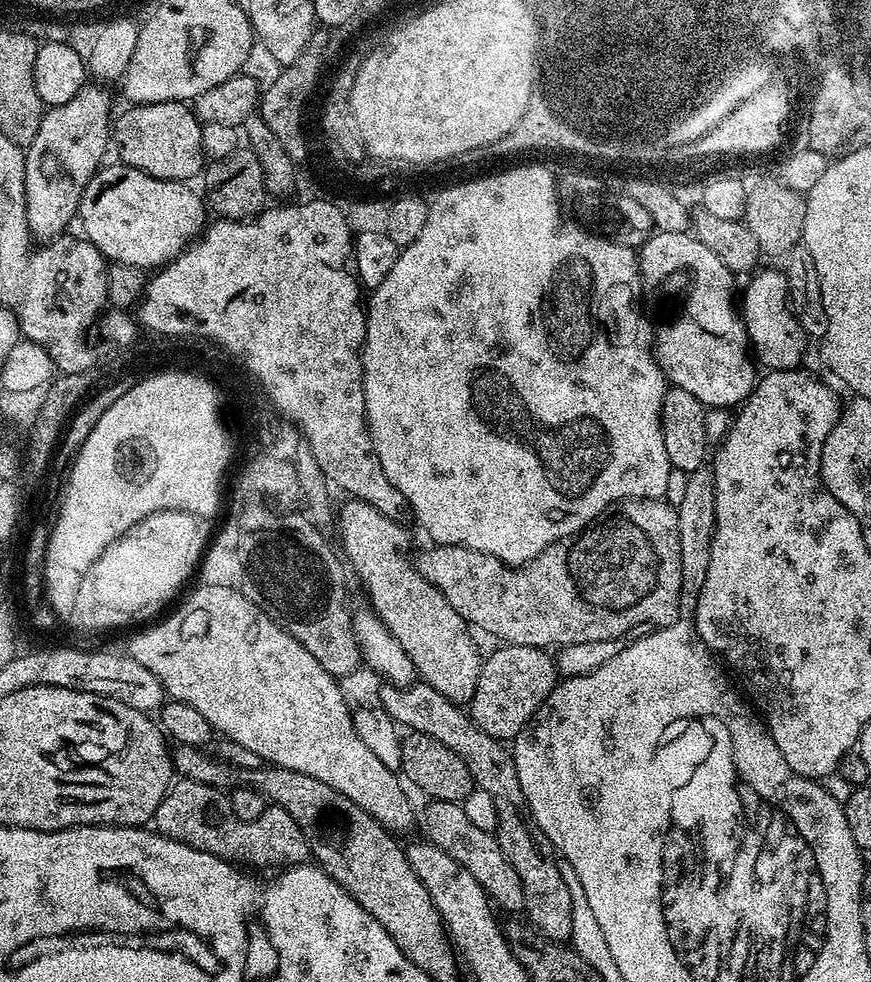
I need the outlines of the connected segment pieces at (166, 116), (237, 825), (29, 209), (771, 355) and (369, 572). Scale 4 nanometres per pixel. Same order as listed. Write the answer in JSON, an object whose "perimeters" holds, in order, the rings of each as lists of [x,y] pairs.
{"perimeters":[[[[171,100],[157,104],[132,104],[114,120],[114,148],[120,151],[119,159],[132,168],[142,170],[148,176],[159,180],[191,181],[191,176],[199,177],[206,164],[202,146],[202,124],[187,103]]],[[[183,778],[177,779],[162,798],[154,817],[154,828],[161,836],[169,836],[172,840],[188,844],[200,852],[209,852],[218,859],[226,860],[229,864],[237,866],[253,864],[256,868],[284,870],[289,866],[299,866],[305,863],[310,856],[308,839],[302,834],[298,822],[294,822],[294,818],[290,818],[290,814],[286,814],[286,810],[268,806],[265,807],[262,815],[254,818],[254,822],[242,822],[234,814],[228,796],[221,789],[211,788],[205,784]]],[[[96,82],[85,83],[82,90],[78,90],[78,94],[74,94],[74,98],[70,98],[70,102],[62,102],[62,106],[54,106],[48,108],[42,118],[42,126],[38,126],[38,134],[34,134],[34,138],[26,145],[26,155],[24,157],[24,185],[26,186],[26,214],[28,215],[28,228],[37,237],[55,238],[65,231],[64,228],[71,222],[80,210],[80,199],[84,193],[84,188],[88,184],[88,179],[105,163],[104,155],[107,154],[108,148],[110,152],[110,116],[108,120],[108,107],[112,104],[112,96],[107,92],[107,87],[101,86]]],[[[761,267],[751,277],[753,280],[742,288],[742,319],[744,329],[748,331],[748,343],[755,359],[761,365],[764,363],[765,369],[799,369],[800,359],[804,356],[806,337],[798,318],[792,313],[792,305],[788,302],[788,283],[779,267],[763,268]]],[[[355,498],[345,499],[345,504],[338,508],[338,529],[340,528],[340,544],[344,547],[344,552],[342,551],[342,556],[345,561],[348,560],[352,563],[352,568],[356,571],[356,576],[358,579],[364,583],[364,588],[368,591],[367,603],[370,605],[371,609],[376,612],[377,617],[385,624],[386,630],[389,634],[397,640],[398,645],[402,646],[402,650],[410,658],[410,662],[416,668],[416,675],[419,677],[423,683],[428,684],[434,690],[438,690],[438,694],[442,694],[447,700],[453,700],[455,704],[461,706],[467,705],[472,699],[472,695],[475,692],[475,687],[478,684],[479,672],[482,663],[482,653],[476,649],[476,644],[472,641],[473,633],[470,631],[470,626],[462,618],[462,614],[458,614],[458,610],[454,610],[454,606],[450,606],[450,602],[446,602],[446,598],[439,592],[436,587],[434,587],[430,582],[426,582],[426,578],[422,578],[422,574],[418,574],[418,570],[403,556],[403,552],[408,548],[408,532],[403,528],[403,523],[400,520],[391,520],[386,518],[382,514],[378,514],[378,510],[374,510],[374,506],[370,506],[366,502],[357,500]]]]}

